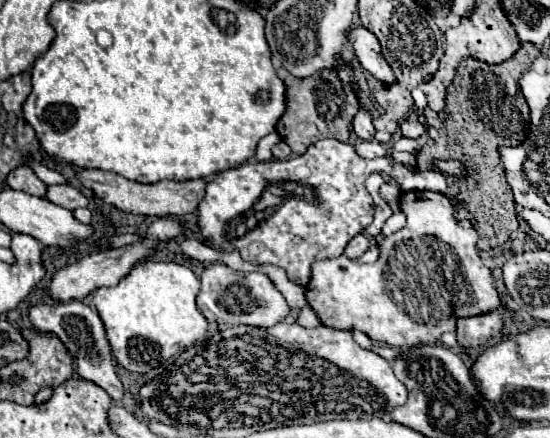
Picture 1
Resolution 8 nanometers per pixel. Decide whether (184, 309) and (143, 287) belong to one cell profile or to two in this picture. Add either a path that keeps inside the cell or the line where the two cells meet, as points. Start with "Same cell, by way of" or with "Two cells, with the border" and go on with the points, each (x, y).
Same cell, by way of (166, 303)

